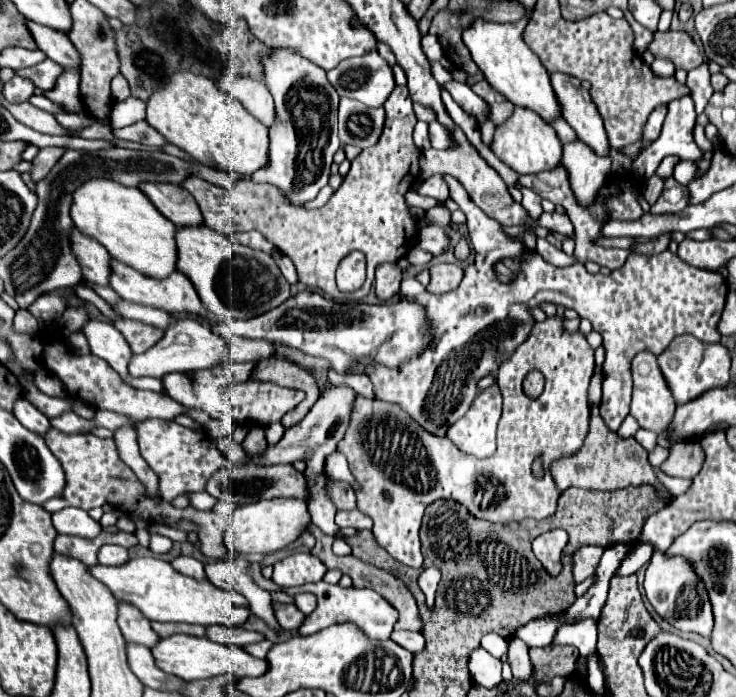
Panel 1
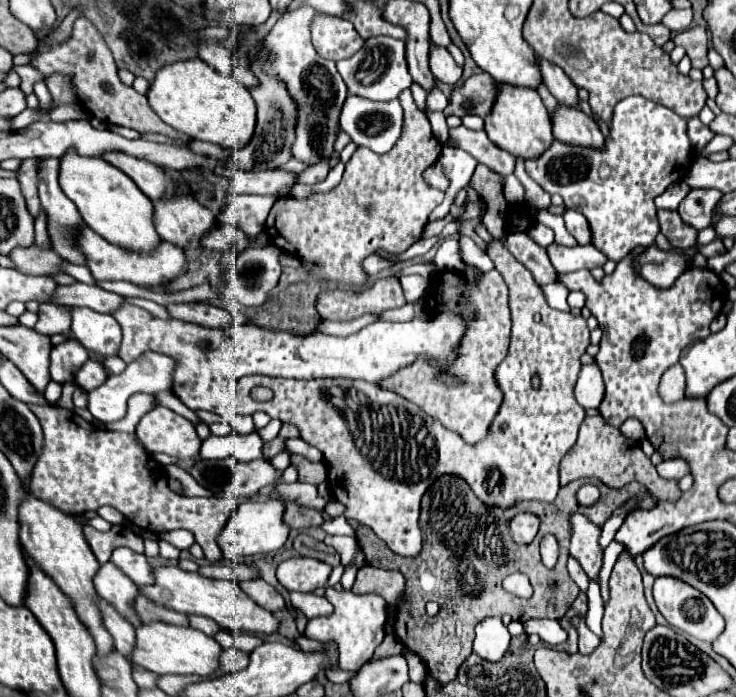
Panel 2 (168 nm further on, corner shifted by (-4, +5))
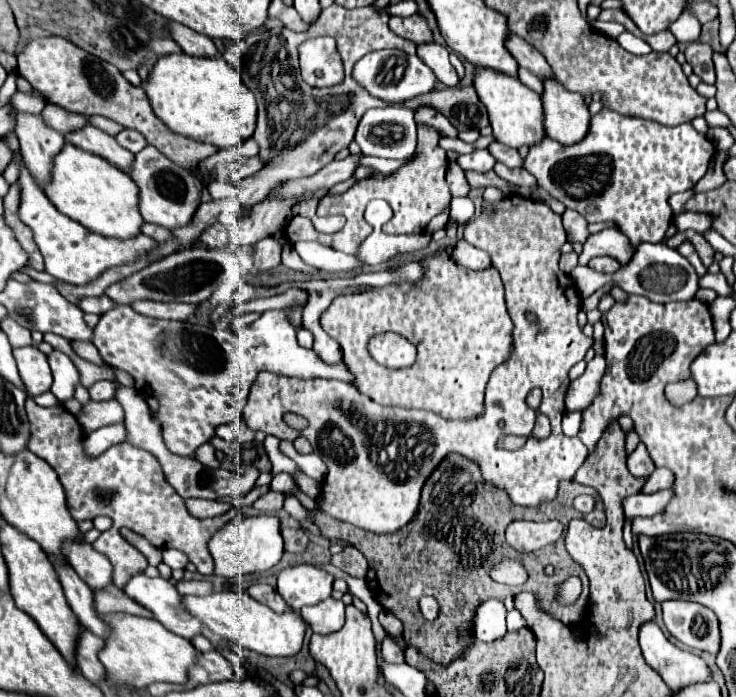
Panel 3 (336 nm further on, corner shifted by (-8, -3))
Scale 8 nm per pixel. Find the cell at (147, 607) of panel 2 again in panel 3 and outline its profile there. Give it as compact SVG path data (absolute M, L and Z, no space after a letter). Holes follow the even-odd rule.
M117 586L109 588L107 592L95 592L95 608L97 608L99 614L119 614L119 612L123 612L123 614L153 618L153 614L147 608L137 604L133 598L129 598Z

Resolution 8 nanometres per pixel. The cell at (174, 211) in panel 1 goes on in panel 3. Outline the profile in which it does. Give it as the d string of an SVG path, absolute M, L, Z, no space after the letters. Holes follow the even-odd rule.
M87 124L83 130L67 134L65 140L71 142L73 146L81 148L81 150L87 150L91 154L97 154L97 156L105 158L107 162L111 162L119 170L131 174L131 166L135 162L135 154L131 154L123 146L119 146L117 140L113 136L105 134L103 130Z

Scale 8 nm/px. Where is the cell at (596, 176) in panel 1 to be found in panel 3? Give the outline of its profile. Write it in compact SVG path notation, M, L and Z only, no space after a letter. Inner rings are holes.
M543 80L545 132L553 140L569 146L581 142L589 134L591 116L577 92L565 90L557 80Z

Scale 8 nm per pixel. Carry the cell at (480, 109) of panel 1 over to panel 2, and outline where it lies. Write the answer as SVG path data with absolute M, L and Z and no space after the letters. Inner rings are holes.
M433 46L429 50L429 68L433 76L445 84L457 84L461 80L461 68L443 46Z

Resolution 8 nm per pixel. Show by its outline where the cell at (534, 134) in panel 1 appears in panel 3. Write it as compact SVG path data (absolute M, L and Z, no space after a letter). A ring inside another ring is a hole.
M481 68L475 74L473 84L475 84L475 90L479 94L479 100L485 104L485 108L489 112L493 138L497 142L507 144L509 148L521 148L521 146L531 148L543 140L543 136L545 136L543 102L533 90L529 90L517 78L503 76L499 72L491 72L489 68Z

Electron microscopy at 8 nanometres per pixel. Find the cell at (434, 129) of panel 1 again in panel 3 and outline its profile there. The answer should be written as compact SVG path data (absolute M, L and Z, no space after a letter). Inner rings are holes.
M491 142L487 150L491 152L491 156L495 156L497 162L505 164L507 168L519 168L519 166L523 166L523 160L521 160L519 152L513 150L513 148L507 148L507 146L499 144L499 142Z

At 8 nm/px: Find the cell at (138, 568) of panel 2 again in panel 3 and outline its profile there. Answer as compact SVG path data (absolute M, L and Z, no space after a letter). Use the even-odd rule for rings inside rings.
M137 572L123 590L135 598L135 602L151 610L155 620L161 622L167 630L189 640L201 634L201 622L195 620L195 616L191 616L183 606L179 606L177 588L165 578L149 578L145 572Z

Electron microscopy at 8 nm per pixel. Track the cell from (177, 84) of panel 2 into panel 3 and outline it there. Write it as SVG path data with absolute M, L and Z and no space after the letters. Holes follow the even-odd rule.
M187 54L161 56L143 88L155 116L181 136L217 148L235 148L255 132L255 96L247 90L235 68L231 68L225 58L193 58Z

